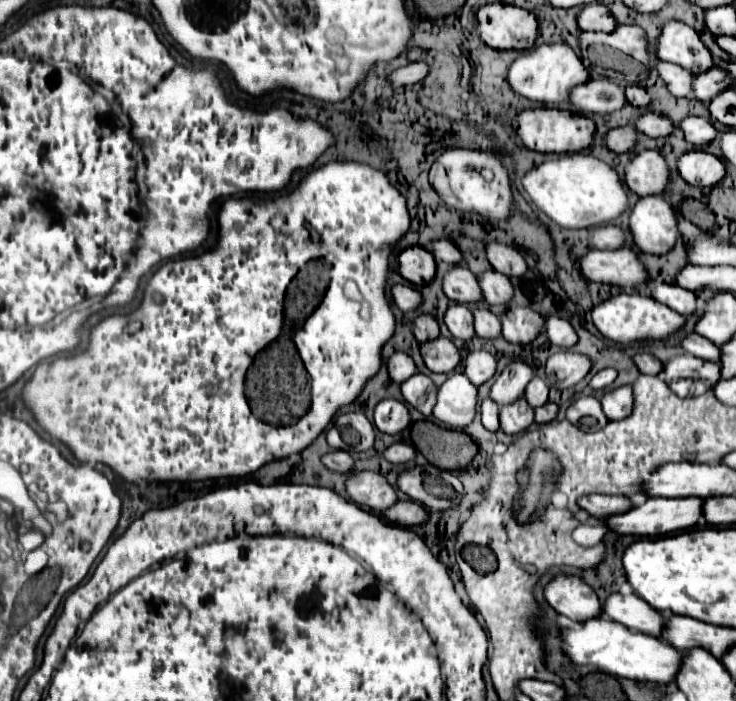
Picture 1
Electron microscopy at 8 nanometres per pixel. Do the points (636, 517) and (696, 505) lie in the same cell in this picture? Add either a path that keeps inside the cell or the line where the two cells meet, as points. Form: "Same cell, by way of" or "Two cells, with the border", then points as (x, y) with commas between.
Same cell, by way of (638, 518)

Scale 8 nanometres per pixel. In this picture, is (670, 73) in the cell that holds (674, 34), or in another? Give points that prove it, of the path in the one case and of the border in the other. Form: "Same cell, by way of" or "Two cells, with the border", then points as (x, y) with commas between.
Two cells, with the border (658, 60), (671, 62), (672, 64), (678, 64), (678, 66), (686, 68), (687, 71), (690, 71), (692, 72), (692, 74), (695, 75)

